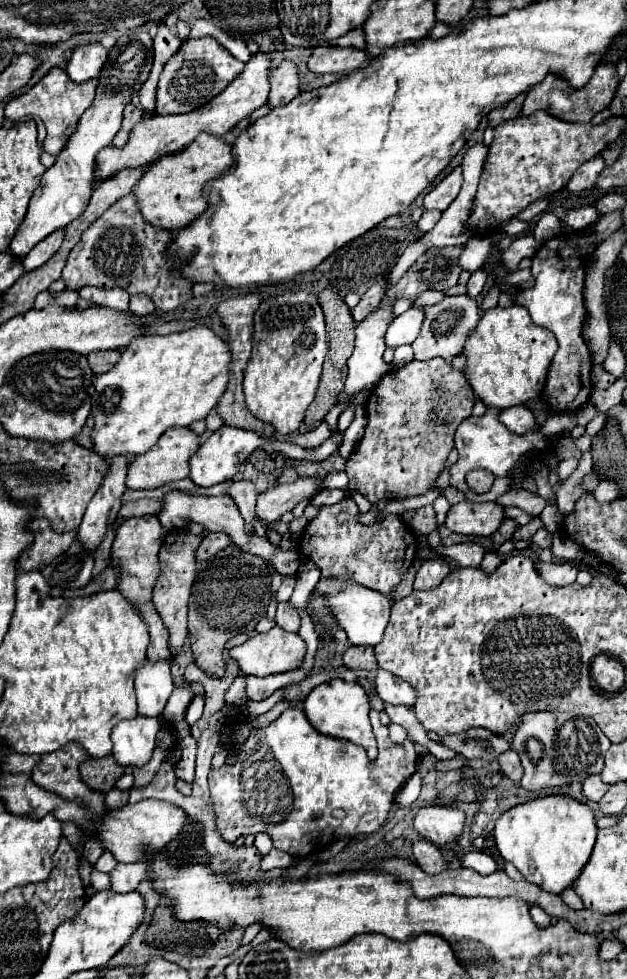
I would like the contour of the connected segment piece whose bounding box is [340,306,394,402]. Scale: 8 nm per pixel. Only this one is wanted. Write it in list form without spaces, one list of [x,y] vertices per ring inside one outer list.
[[[380,306],[378,310],[374,310],[366,320],[356,324],[356,348],[352,358],[348,360],[348,378],[346,378],[346,390],[340,394],[340,402],[344,402],[348,396],[352,396],[354,392],[362,390],[362,388],[374,388],[380,378],[390,372],[390,364],[386,364],[382,360],[382,354],[386,350],[384,346],[384,334],[386,328],[390,326],[390,322],[394,320],[394,308],[392,306]]]

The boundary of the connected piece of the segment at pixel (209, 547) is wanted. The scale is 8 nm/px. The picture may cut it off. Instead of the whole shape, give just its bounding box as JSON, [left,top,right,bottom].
[196,532,230,560]

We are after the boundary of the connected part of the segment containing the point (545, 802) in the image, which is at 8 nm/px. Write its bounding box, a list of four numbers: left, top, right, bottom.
[494,796,596,894]

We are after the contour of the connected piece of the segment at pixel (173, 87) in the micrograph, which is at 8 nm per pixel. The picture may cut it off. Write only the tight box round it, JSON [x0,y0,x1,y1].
[156,38,244,114]

